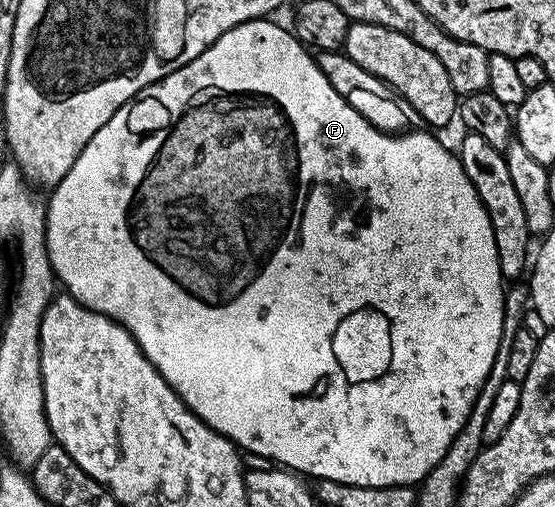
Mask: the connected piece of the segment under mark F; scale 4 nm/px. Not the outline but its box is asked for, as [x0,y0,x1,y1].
[46,18,506,488]

